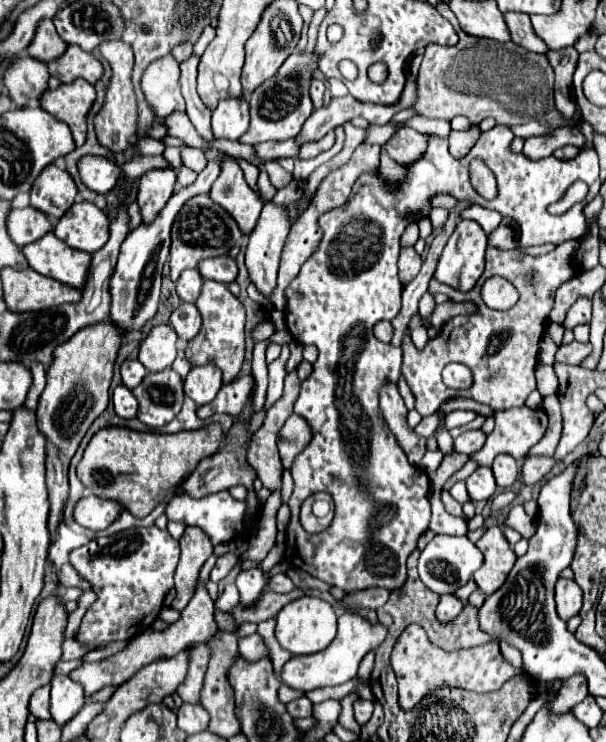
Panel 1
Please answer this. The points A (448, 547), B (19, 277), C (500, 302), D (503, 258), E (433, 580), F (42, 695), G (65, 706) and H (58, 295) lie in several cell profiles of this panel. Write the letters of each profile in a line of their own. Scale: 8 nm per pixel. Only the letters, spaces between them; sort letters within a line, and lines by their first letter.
A E
B H
C
D
F
G

